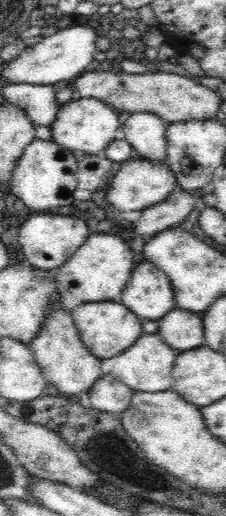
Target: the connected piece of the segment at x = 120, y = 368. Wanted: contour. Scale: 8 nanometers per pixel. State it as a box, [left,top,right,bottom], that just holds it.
[108,335,176,391]

